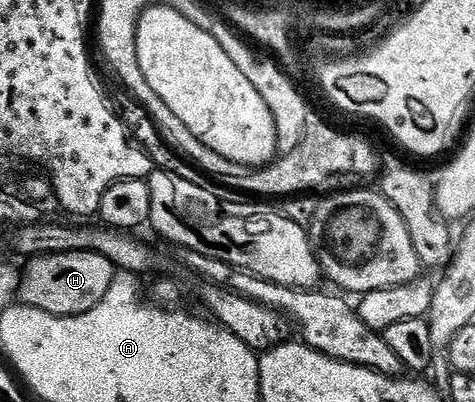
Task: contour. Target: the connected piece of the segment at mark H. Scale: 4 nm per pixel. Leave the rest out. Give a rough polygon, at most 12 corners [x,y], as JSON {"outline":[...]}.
{"outline":[[92,251],[30,258],[18,302],[80,315],[117,279]]}

